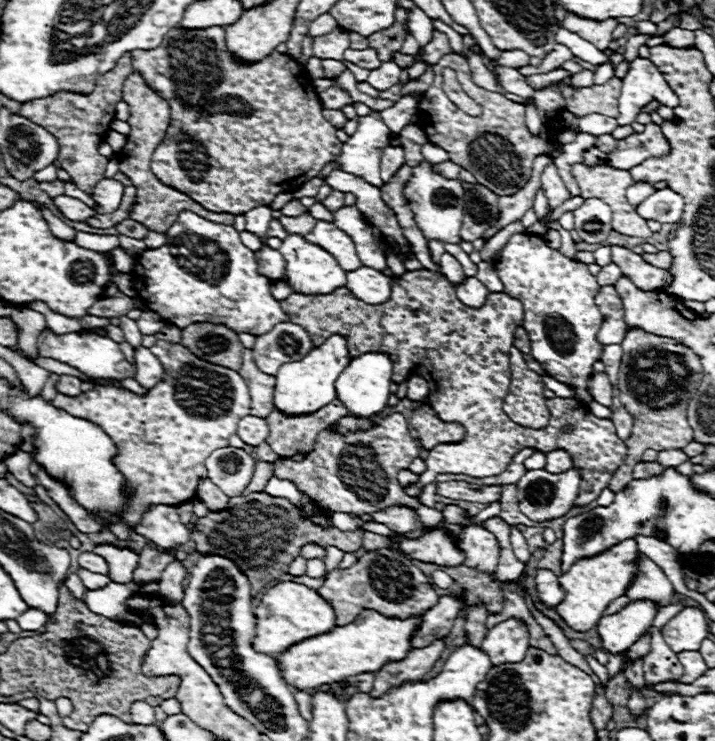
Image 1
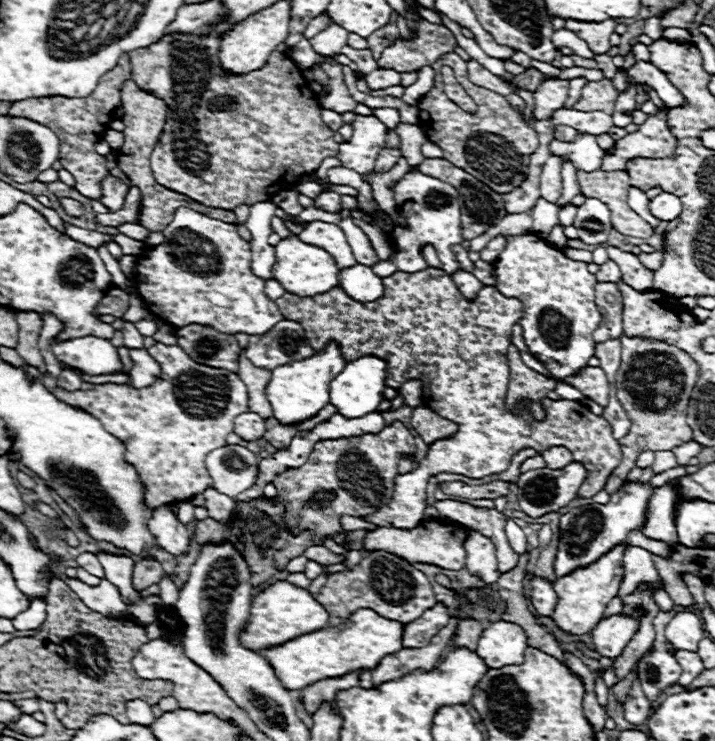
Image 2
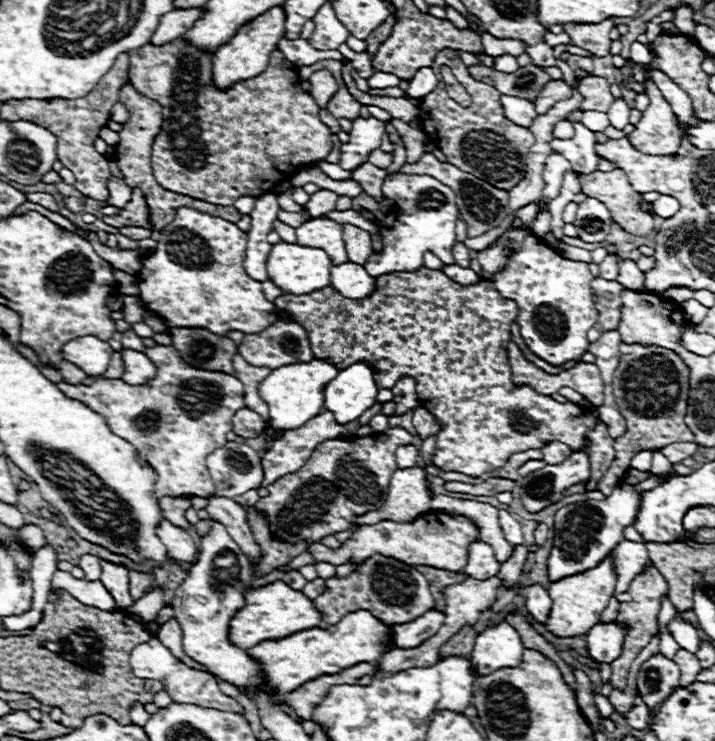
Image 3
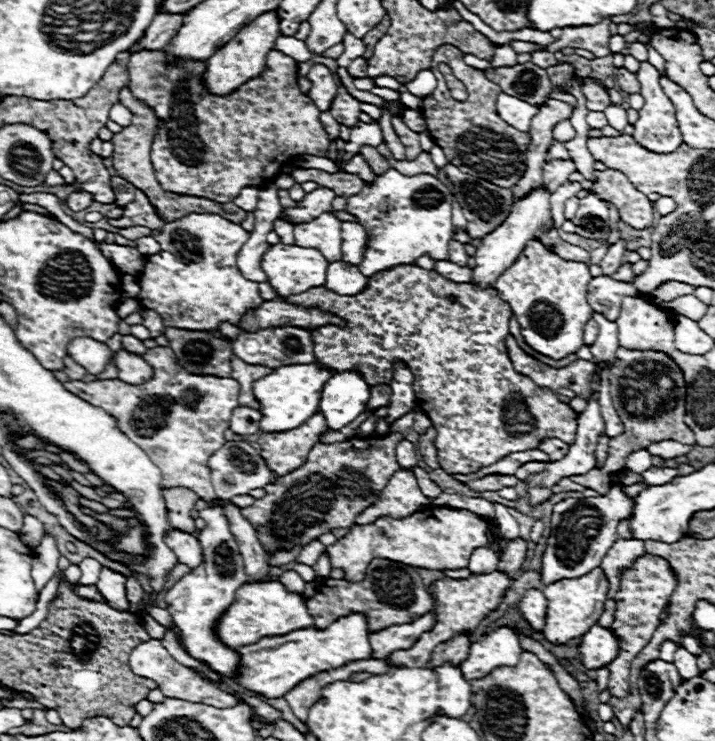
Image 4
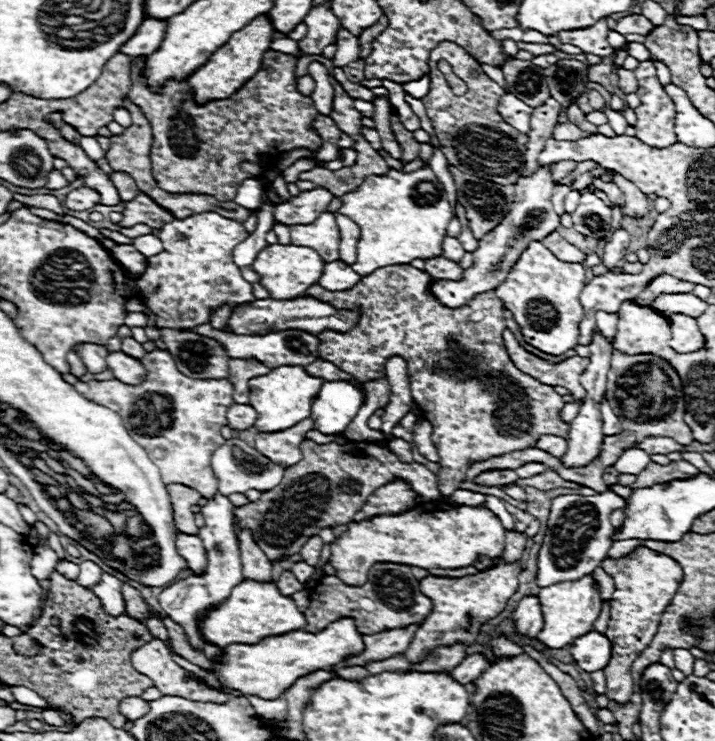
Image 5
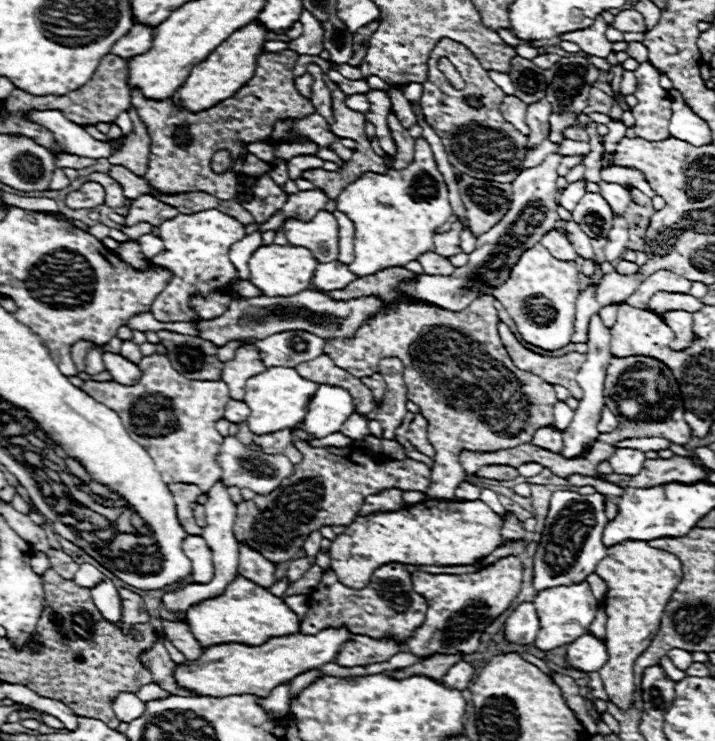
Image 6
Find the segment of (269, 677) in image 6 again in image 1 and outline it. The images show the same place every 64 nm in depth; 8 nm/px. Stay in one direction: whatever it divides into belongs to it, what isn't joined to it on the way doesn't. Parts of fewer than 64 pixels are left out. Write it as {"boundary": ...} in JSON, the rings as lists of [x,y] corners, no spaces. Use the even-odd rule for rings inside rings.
{"boundary":[[[364,610],[356,616],[352,624],[336,626],[330,632],[292,644],[282,654],[276,654],[276,662],[288,684],[298,690],[340,682],[346,680],[348,676],[356,676],[362,672],[376,672],[388,660],[402,660],[406,652],[412,648],[410,636],[418,628],[418,624],[420,618],[398,620],[398,618],[386,618],[376,610]]]}

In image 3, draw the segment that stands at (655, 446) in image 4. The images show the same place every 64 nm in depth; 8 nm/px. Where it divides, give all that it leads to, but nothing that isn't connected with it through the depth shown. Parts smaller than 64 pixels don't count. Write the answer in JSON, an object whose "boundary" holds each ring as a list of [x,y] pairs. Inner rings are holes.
{"boundary":[[[676,442],[676,444],[668,444],[664,448],[656,448],[656,452],[662,452],[670,462],[680,462],[688,456],[692,456],[698,450],[696,442]]]}

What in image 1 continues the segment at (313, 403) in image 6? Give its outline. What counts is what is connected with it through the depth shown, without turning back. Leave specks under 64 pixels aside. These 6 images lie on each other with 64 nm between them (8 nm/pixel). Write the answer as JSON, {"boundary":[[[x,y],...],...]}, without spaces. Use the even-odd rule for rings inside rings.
{"boundary":[[[362,354],[358,358],[352,358],[348,364],[348,370],[340,374],[336,380],[336,398],[348,408],[352,416],[372,416],[384,410],[388,396],[390,396],[390,378],[392,378],[392,360],[388,354]]]}

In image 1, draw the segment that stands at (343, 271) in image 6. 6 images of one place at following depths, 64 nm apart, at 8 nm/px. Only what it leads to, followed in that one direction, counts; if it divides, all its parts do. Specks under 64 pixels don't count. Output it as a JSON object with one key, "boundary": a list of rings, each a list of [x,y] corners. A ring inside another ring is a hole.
{"boundary":[[[360,266],[358,270],[346,272],[346,288],[368,304],[380,304],[390,298],[390,276],[380,274],[374,268]]]}

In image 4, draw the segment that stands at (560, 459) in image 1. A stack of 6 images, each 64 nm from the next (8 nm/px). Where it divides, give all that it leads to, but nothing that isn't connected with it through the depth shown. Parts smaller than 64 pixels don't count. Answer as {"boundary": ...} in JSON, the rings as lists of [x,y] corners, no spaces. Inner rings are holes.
{"boundary":[[[544,438],[544,442],[540,442],[538,448],[542,452],[546,452],[552,460],[560,460],[568,452],[568,444],[562,442],[562,440],[558,440],[558,438]]]}

